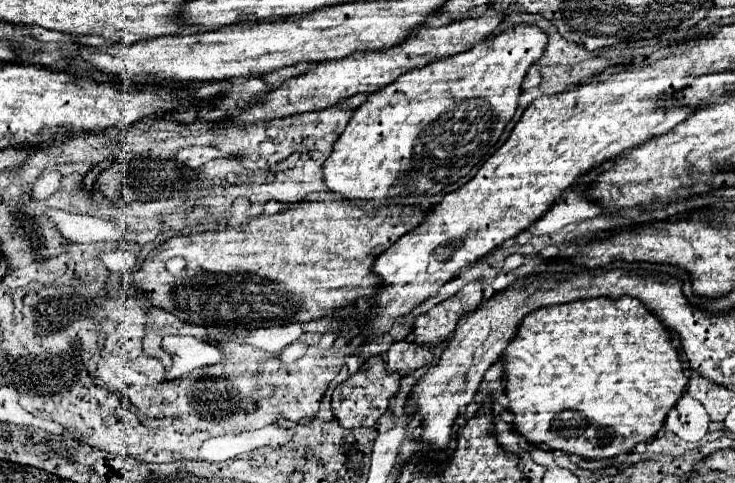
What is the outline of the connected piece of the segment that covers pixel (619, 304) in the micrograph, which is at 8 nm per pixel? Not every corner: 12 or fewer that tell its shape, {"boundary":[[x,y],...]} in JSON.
{"boundary":[[623,296],[539,308],[505,354],[515,430],[587,460],[689,382]]}

